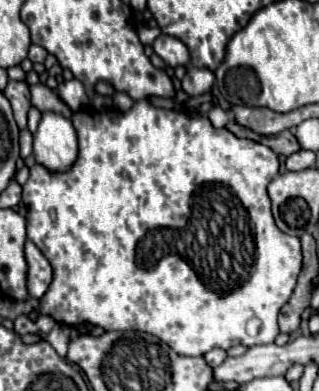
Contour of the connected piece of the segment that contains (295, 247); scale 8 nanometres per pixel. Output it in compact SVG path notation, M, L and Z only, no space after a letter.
M148 99L136 101L128 111L78 111L72 115L78 133L78 159L74 167L66 173L50 173L42 165L30 169L30 179L22 187L22 199L28 203L28 239L44 253L54 269L54 281L48 293L40 299L40 313L52 315L62 325L90 323L110 329L138 329L160 337L168 343L178 355L204 355L214 347L230 349L232 345L266 345L274 343L278 329L278 311L288 303L302 267L302 251L298 237L282 233L270 211L268 183L278 175L278 155L272 153L266 145L256 141L240 139L228 129L212 127L208 117L190 117L188 113L166 111L154 107Z

